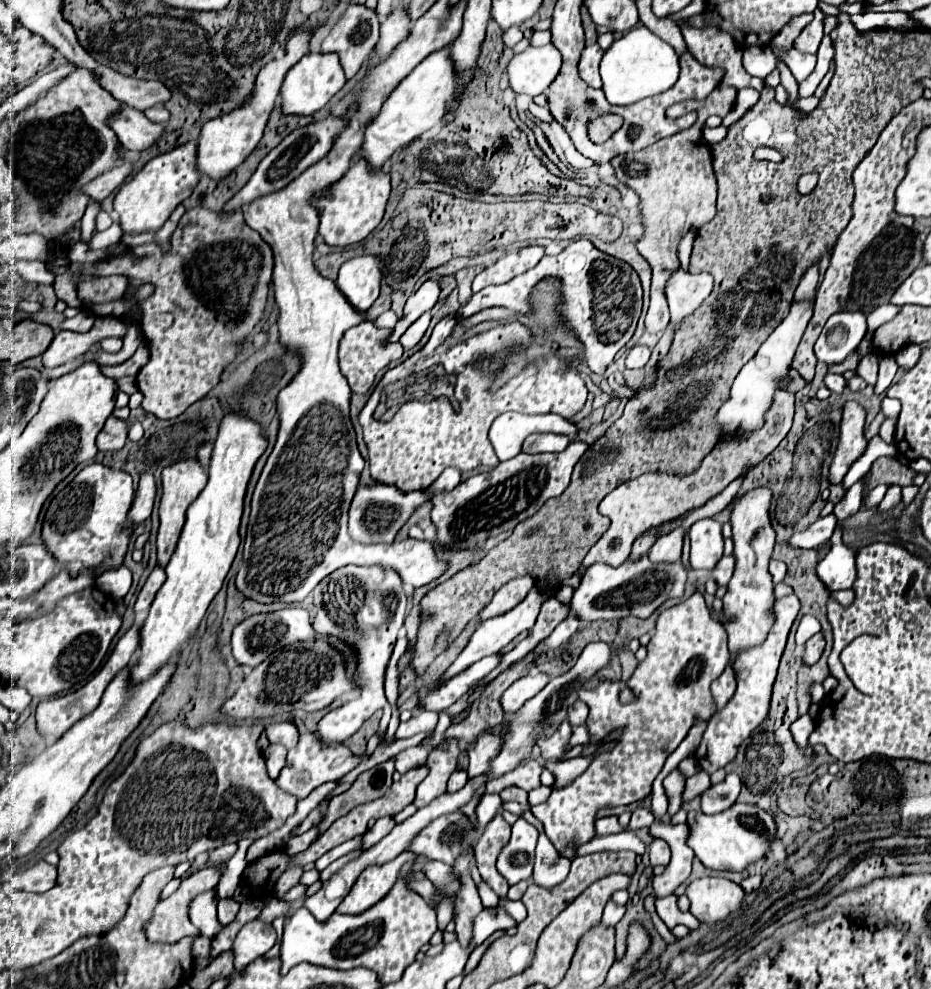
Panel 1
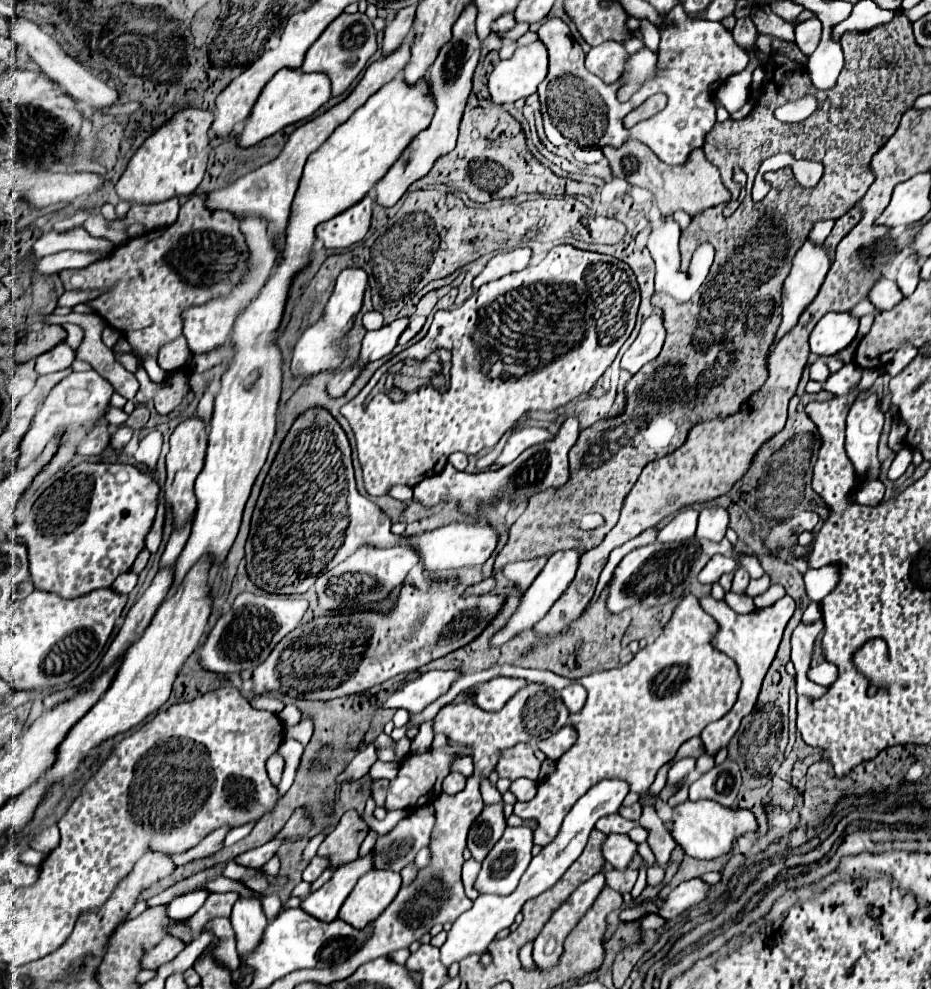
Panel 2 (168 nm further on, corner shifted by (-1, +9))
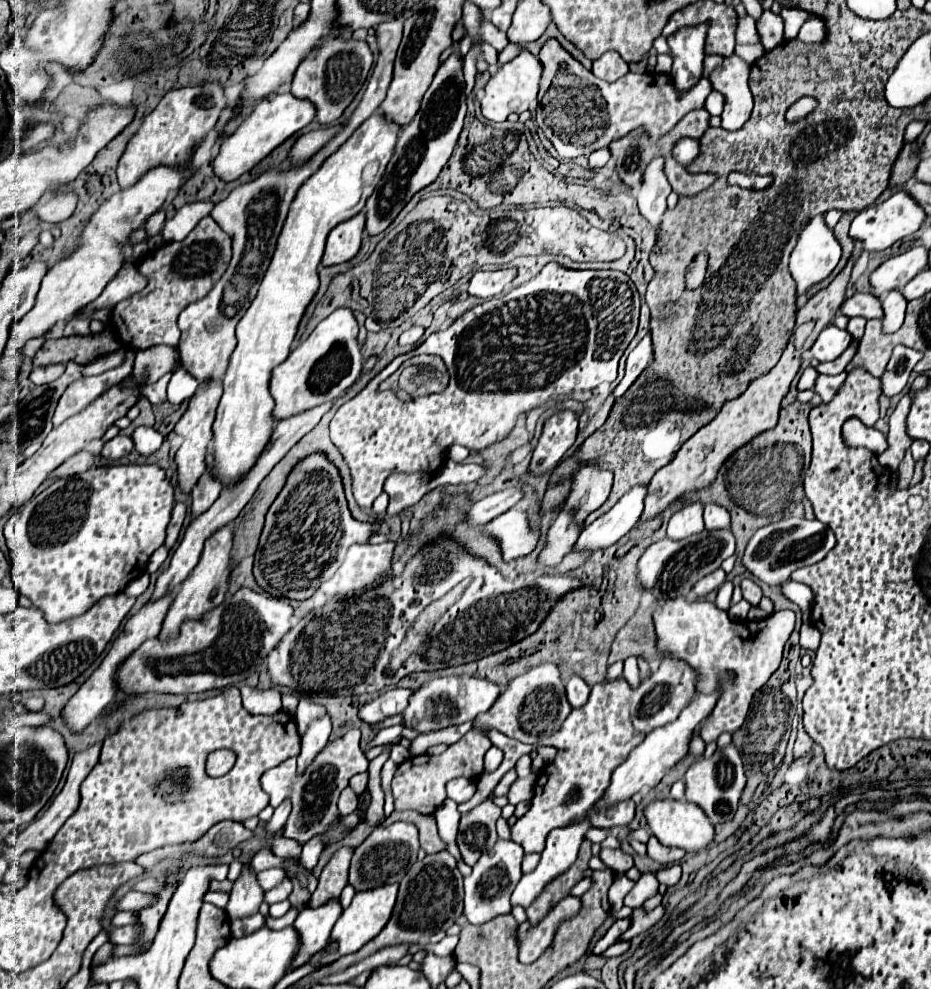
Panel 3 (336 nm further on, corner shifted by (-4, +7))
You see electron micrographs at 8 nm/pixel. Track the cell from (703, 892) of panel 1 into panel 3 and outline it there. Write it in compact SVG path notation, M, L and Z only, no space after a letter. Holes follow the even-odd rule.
M657 906L653 912L643 912L641 908L633 910L633 914L631 914L633 924L631 924L631 928L629 928L619 940L631 940L631 938L639 936L641 932L645 932L645 930L649 930L653 924L657 924L657 922L663 918L663 914L665 914L665 906Z

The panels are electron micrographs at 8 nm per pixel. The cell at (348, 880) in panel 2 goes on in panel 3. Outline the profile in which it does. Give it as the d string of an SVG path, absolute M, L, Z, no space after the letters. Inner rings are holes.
M329 898L319 908L305 908L297 920L295 920L295 930L301 934L301 954L297 954L297 966L309 960L311 954L315 954L321 946L329 942L331 930L337 922L337 918L343 914L341 900L339 898Z

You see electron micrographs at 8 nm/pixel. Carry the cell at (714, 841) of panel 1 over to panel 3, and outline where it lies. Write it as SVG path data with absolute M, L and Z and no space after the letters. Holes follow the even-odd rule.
M667 798L667 800L651 802L645 808L645 818L649 822L649 828L651 828L653 836L657 836L661 844L675 846L675 848L683 848L685 852L701 852L715 838L715 826L709 822L707 814L701 810L701 806L691 804L687 800Z

